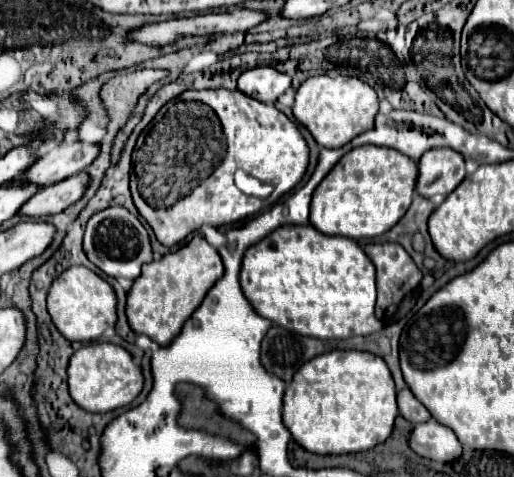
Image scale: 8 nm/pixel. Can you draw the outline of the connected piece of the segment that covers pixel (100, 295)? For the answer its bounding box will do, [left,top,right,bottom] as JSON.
[47,267,117,341]

